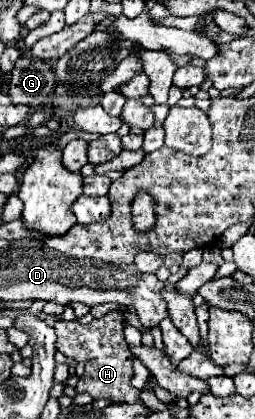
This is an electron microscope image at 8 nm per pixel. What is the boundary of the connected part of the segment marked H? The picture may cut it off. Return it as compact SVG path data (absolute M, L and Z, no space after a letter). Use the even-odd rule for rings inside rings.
M109 312L103 318L95 318L91 324L77 322L55 322L57 350L69 360L85 362L85 374L79 378L77 392L87 392L89 396L109 398L113 402L139 402L139 390L131 386L133 378L133 358L123 338L123 314Z

